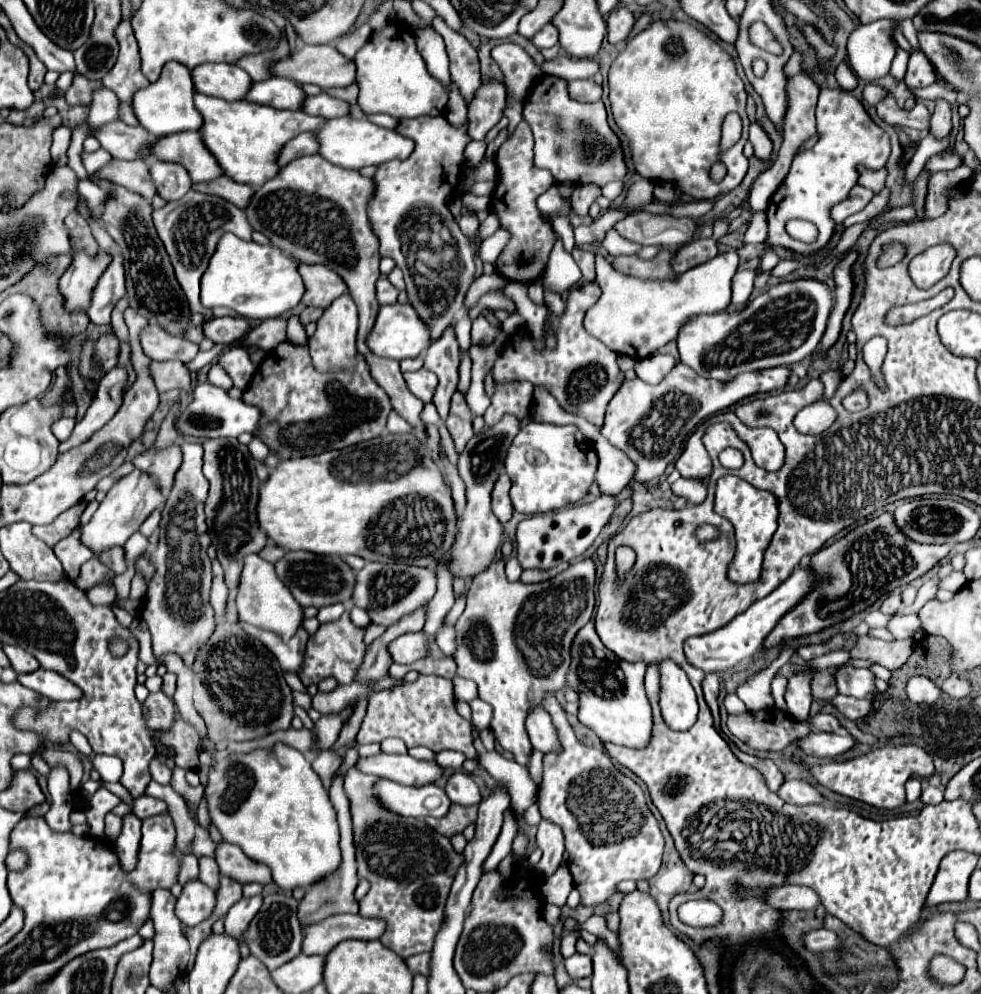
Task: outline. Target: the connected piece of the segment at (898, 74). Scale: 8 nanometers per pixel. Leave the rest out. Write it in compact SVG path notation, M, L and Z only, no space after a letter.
M896 49L896 57L892 61L892 69L890 69L890 75L896 79L896 81L902 81L904 75L906 75L906 63L908 63L908 53L904 49Z

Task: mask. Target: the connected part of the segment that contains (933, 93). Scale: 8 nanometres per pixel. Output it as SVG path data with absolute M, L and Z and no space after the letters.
M934 83L922 89L910 89L914 96L918 99L927 99L935 101L936 99L945 99L951 105L954 105L957 99L957 93L943 85Z

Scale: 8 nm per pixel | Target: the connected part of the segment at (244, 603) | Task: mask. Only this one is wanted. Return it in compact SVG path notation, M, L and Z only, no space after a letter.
M250 555L244 561L244 571L242 571L238 595L236 595L236 607L242 621L254 627L272 631L280 639L290 639L294 631L302 627L302 621L304 621L304 607L300 607L298 601L294 601L294 595L290 593L290 589L286 589L286 585L278 581L278 575L274 573L274 565L264 561L258 555Z

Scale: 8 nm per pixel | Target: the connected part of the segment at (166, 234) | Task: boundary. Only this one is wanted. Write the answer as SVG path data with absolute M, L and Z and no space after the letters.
M190 189L186 193L186 197L182 197L180 201L172 201L172 203L166 203L162 209L154 209L152 217L154 217L156 233L158 233L160 241L164 243L164 247L170 255L176 279L182 285L182 289L188 297L190 309L194 313L202 313L206 317L206 321L210 321L212 311L204 309L200 305L200 299L198 299L200 297L200 277L206 271L208 259L212 257L212 253L216 249L216 243L224 233L230 231L230 233L238 235L240 239L250 241L252 227L246 221L244 211L238 209L234 203L222 199L222 197L204 195L204 193L198 193L198 191Z

